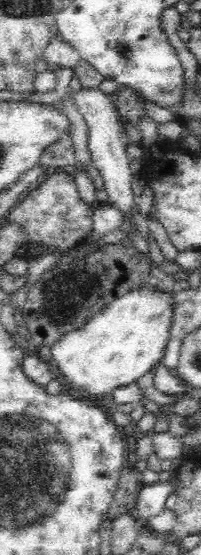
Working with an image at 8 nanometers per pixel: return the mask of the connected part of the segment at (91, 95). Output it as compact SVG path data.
M79 89L79 91L67 91L71 101L75 103L81 115L83 115L88 127L88 148L91 152L93 166L99 171L104 180L104 190L107 192L107 205L117 209L123 218L121 225L117 229L110 231L101 243L103 245L127 245L131 247L133 235L137 235L138 223L136 222L136 196L133 194L133 178L131 174L130 162L127 158L126 147L123 141L122 118L117 110L115 96L105 94L102 91L93 89Z

